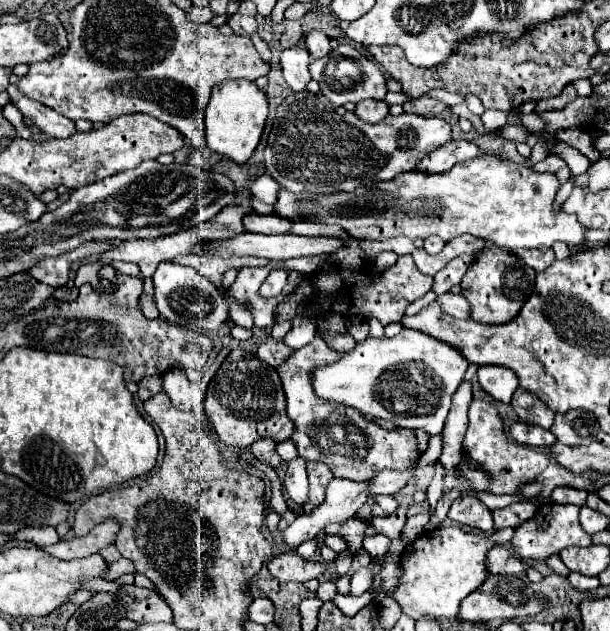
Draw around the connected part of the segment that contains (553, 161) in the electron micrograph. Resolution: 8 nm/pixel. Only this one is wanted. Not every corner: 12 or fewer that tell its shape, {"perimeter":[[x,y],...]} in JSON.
{"perimeter":[[549,154],[533,166],[535,172],[555,174],[561,184],[569,168],[559,156]]}

